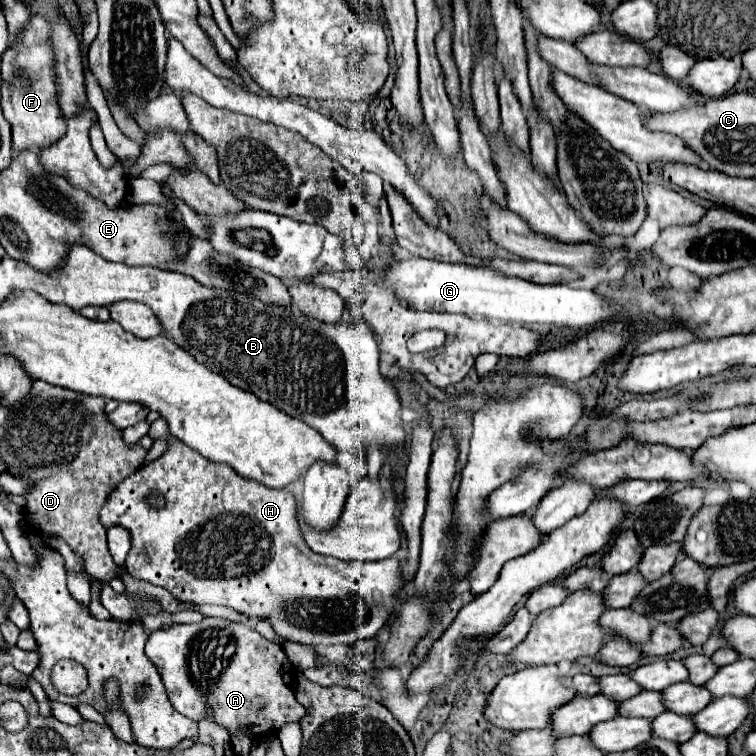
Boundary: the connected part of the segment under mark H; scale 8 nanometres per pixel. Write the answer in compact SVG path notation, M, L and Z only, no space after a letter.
M172 440L170 448L166 450L164 456L148 462L146 466L136 470L132 476L122 480L120 486L116 486L116 490L108 496L104 508L100 510L100 522L104 526L120 524L120 526L128 528L128 532L132 536L132 550L128 554L128 570L134 578L146 580L154 586L166 588L180 602L216 604L216 606L234 608L236 612L240 612L248 618L266 618L272 624L276 634L280 634L282 638L286 638L290 642L298 642L298 644L308 644L308 646L348 644L348 646L352 646L356 640L372 638L390 618L392 608L394 608L394 596L402 586L400 560L398 558L388 558L388 560L380 560L380 562L344 562L338 558L328 558L328 556L312 552L300 536L300 528L296 522L296 498L290 490L286 490L286 488L284 490L272 490L260 482L248 480L248 478L240 476L228 464L216 464L216 462L206 460L204 456L200 456L200 452L188 448L186 444L180 444L180 440Z

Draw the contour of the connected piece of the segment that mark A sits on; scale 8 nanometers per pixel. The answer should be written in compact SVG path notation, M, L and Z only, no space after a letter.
M204 618L198 624L174 624L168 628L160 628L148 638L146 656L158 668L168 690L168 698L180 714L192 720L202 720L206 716L206 706L212 706L216 712L216 722L228 726L230 734L248 726L260 728L250 730L250 734L254 732L254 736L278 732L282 724L298 722L306 712L304 706L296 700L294 690L290 686L292 666L288 664L288 658L284 656L282 648L278 644L268 642L264 636L260 636L246 624L228 622L224 618Z

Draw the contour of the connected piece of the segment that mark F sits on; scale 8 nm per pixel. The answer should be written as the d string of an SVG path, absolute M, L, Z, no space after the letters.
M32 16L26 30L16 38L16 46L8 48L1 59L1 104L4 118L12 126L12 148L16 154L28 148L48 148L66 132L66 120L58 104L50 34L50 22L44 16Z

